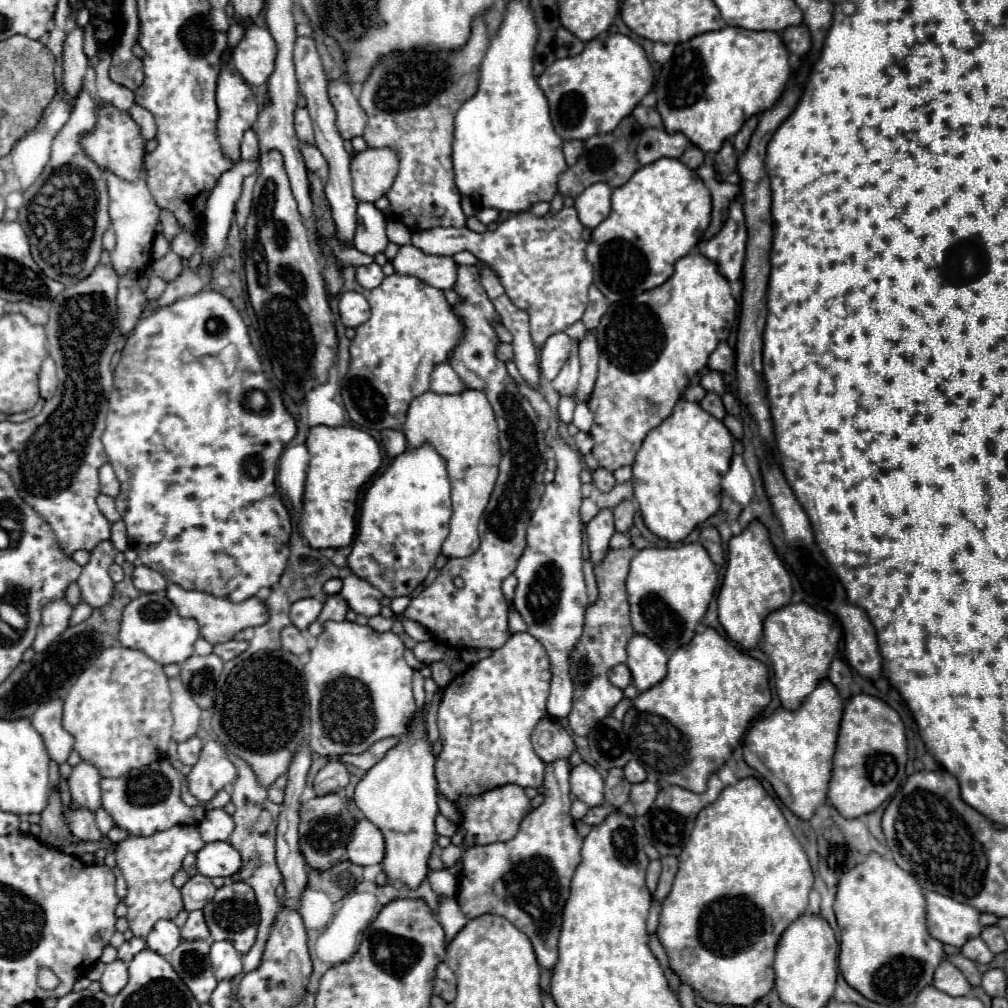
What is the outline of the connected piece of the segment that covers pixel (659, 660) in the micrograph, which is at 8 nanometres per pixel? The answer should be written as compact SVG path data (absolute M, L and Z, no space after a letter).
M633 635L627 647L627 667L631 669L633 683L639 691L647 691L661 683L665 677L665 663L667 655L653 643L651 639L645 639L645 635Z

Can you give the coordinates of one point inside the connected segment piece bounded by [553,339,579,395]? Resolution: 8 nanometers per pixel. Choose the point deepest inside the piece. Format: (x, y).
(566, 382)

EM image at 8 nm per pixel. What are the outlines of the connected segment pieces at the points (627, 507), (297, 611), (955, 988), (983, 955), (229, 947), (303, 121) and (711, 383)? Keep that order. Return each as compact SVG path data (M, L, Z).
M621 501L613 513L615 513L615 529L619 533L627 533L633 527L633 515L635 515L633 501Z
M299 599L297 603L291 605L291 623L299 629L307 629L321 613L323 603L319 599Z
M943 959L935 971L935 987L953 997L971 993L971 985L965 975L961 975L961 971L947 959Z
M981 937L969 939L969 943L965 943L965 945L961 947L961 955L965 955L965 957L971 959L971 961L977 961L977 963L989 963L989 961L993 959L991 949L983 943Z
M215 941L209 951L209 959L213 963L213 971L217 979L233 979L241 973L241 953L235 951L233 943Z
M297 107L295 109L295 131L299 141L313 143L313 121L309 117L307 107Z
M709 371L707 375L701 377L701 387L705 391L717 393L717 395L725 395L725 385L723 385L723 377L717 371Z

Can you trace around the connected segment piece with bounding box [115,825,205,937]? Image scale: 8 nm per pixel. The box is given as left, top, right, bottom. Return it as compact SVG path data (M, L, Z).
M175 825L163 831L157 831L149 837L135 837L117 843L115 857L117 867L121 869L125 883L127 883L127 897L123 903L127 905L127 921L129 929L137 937L145 937L159 919L175 919L177 913L183 909L181 891L171 883L173 875L181 869L183 859L189 853L197 853L203 849L203 841L195 825Z

